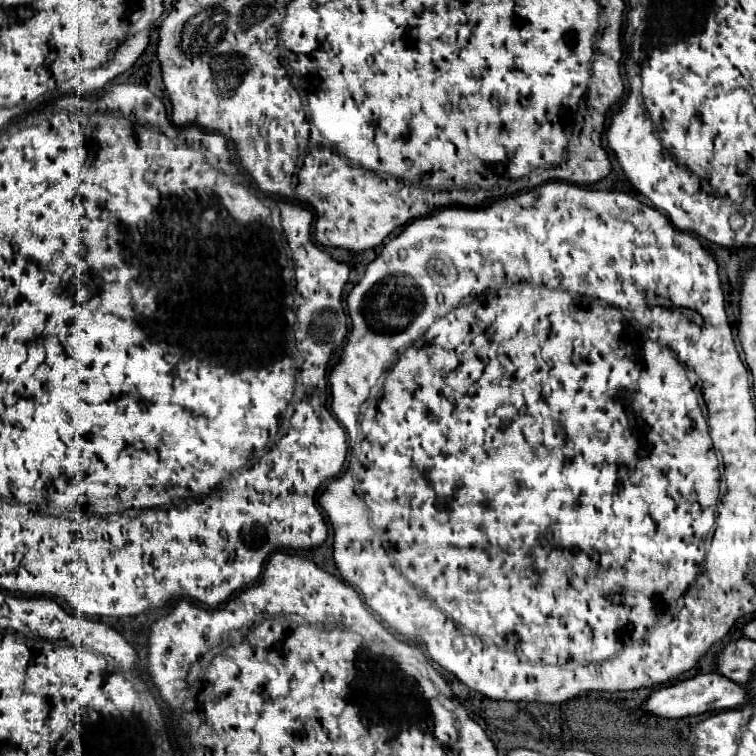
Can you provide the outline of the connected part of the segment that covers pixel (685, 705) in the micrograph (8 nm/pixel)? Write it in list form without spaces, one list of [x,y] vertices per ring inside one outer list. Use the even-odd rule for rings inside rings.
[[[709,672],[709,674],[697,674],[693,678],[679,680],[675,684],[667,684],[653,690],[649,698],[641,704],[641,708],[645,710],[645,714],[653,714],[657,718],[685,718],[685,716],[705,714],[705,712],[737,708],[745,702],[747,702],[747,694],[739,684],[723,678],[717,672]]]

